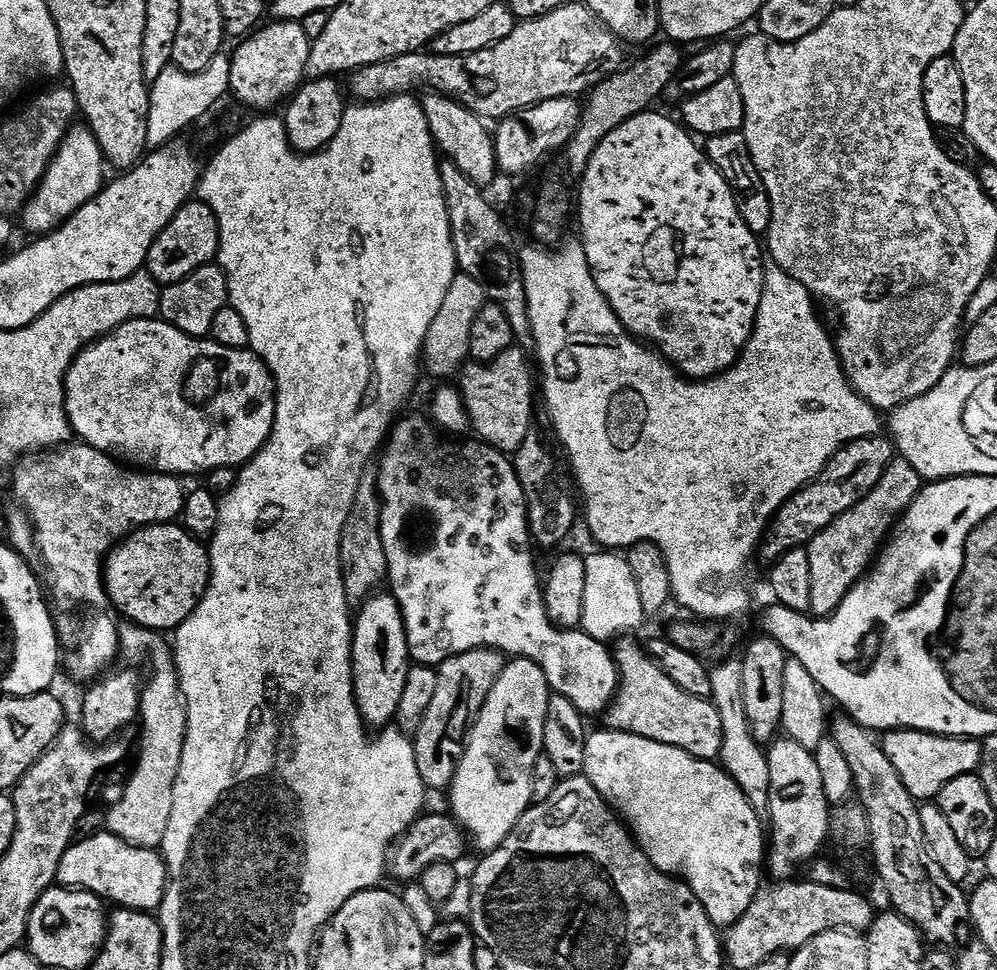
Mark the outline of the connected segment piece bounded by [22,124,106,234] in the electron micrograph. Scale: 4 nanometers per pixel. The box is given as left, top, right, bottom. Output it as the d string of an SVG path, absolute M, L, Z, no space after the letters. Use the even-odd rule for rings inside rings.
M84 124L73 125L48 165L48 170L40 181L40 185L29 196L28 203L22 209L25 230L36 232L32 234L54 232L61 224L65 224L86 201L95 200L106 183L105 164L103 152L91 129Z

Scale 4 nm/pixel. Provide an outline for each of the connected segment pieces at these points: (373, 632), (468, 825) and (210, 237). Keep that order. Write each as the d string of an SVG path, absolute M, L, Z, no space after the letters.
M373 594L359 605L360 613L355 613L352 629L352 685L356 695L356 705L365 725L372 730L383 730L396 719L398 702L402 698L402 689L406 686L406 674L410 667L406 626L402 610L396 597L391 594Z
M512 658L505 663L494 690L486 698L479 716L475 717L464 745L464 757L452 780L451 815L465 833L481 848L481 853L493 852L522 818L522 814L533 803L532 775L538 758L544 751L544 727L550 689L546 674L533 660Z
M189 202L180 207L162 234L158 234L154 246L150 246L146 269L159 285L167 286L186 278L203 264L213 263L219 251L220 227L214 210L203 202Z

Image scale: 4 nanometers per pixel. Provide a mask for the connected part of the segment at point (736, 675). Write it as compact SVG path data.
M739 663L724 664L721 668L713 667L712 673L712 703L722 718L722 750L718 760L725 774L731 778L746 794L746 802L758 814L761 822L770 817L770 766L765 745L756 741L750 734L750 724L746 722L746 706L742 702L742 674Z

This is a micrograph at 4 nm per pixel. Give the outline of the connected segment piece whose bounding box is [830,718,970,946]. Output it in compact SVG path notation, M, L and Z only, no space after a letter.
M843 719L831 721L830 736L842 746L850 774L854 774L854 792L870 822L870 853L876 859L880 880L892 899L891 907L915 924L929 945L952 946L948 944L955 942L960 927L969 923L969 897L961 885L942 874L942 866L938 866L928 852L922 834L920 804L910 790L906 790L898 770L894 770L894 762L886 758L877 733L862 727L857 720Z

